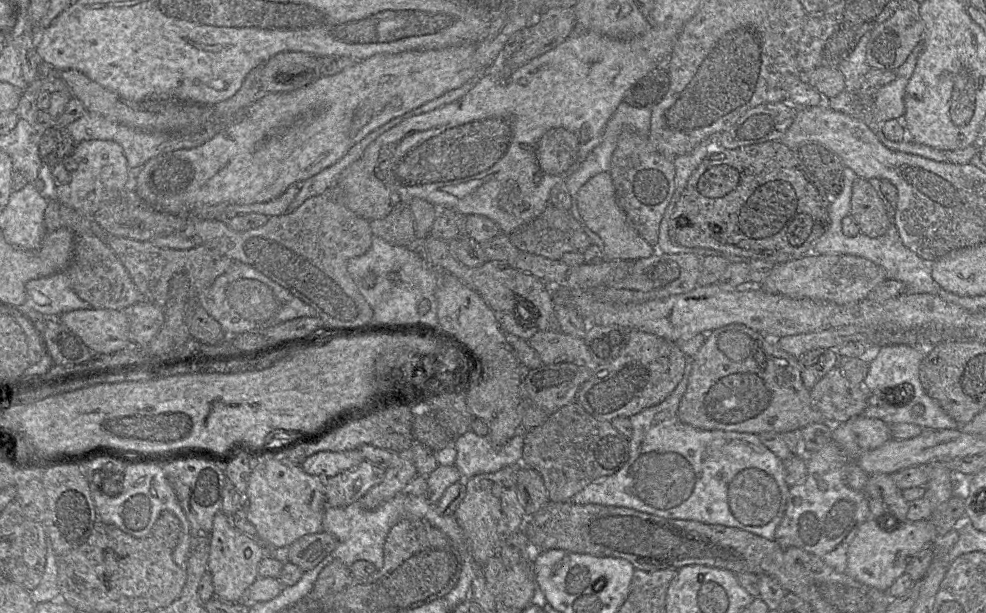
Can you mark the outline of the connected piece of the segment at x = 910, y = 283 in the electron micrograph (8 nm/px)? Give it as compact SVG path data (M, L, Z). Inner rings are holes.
M845 166L843 171L843 188L841 192L831 200L830 226L816 241L812 253L844 254L866 258L884 270L886 279L895 279L904 283L906 287L904 294L939 294L939 291L943 289L940 288L939 284L932 277L932 263L926 262L903 244L899 232L893 223L894 208L887 199L883 199L883 203L892 218L892 224L884 235L878 238L870 238L862 233L853 237L847 237L843 234L842 220L850 214L852 186L856 178L858 178L856 173Z

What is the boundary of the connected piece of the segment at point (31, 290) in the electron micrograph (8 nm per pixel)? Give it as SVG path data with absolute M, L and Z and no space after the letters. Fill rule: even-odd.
M64 271L30 280L25 289L24 304L45 317L59 317L65 312L91 308L73 291Z

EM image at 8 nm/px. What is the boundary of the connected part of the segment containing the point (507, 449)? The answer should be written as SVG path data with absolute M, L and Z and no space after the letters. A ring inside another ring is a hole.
M471 429L453 444L457 451L455 466L463 480L478 474L493 473L506 466L520 466L525 432L519 432L505 445L494 447L488 437L475 434Z

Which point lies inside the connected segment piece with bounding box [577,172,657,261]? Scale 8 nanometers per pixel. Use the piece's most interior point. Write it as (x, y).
(597, 202)

